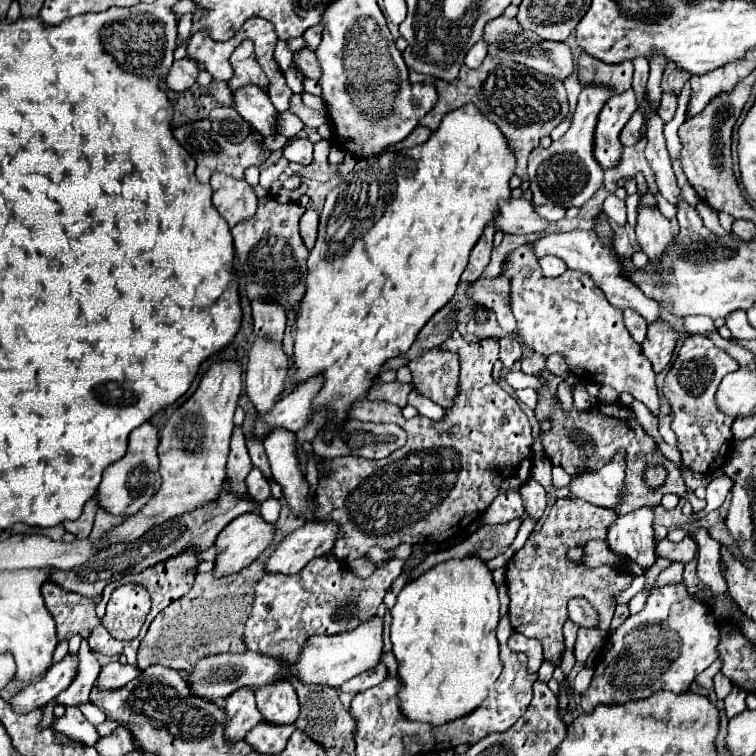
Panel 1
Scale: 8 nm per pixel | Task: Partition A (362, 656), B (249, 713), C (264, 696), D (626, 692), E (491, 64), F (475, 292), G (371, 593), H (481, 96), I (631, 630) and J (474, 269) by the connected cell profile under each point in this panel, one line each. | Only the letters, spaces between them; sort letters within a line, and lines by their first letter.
A
B
C
D I
E H
F
G
J

